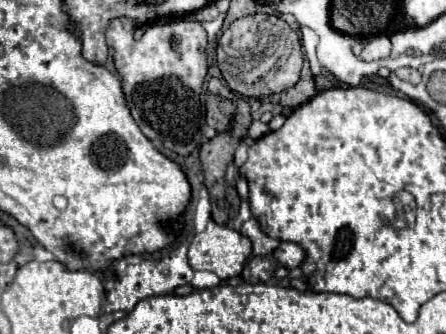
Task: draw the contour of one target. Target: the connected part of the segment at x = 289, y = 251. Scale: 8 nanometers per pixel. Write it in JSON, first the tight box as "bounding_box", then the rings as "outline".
{"bounding_box":[275,242,305,268],"outline":[[[281,242],[281,246],[275,250],[275,258],[287,268],[297,268],[305,262],[305,250],[293,242]]]}

